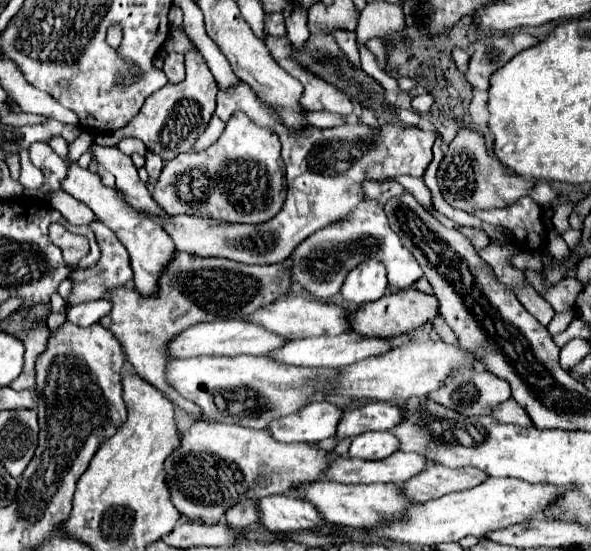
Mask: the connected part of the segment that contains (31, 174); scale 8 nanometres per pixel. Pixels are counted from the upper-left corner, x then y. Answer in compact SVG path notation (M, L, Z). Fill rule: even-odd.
M27 150L21 152L19 156L21 156L21 178L19 178L19 182L21 182L25 188L41 188L43 182L45 182L43 172L31 164Z

